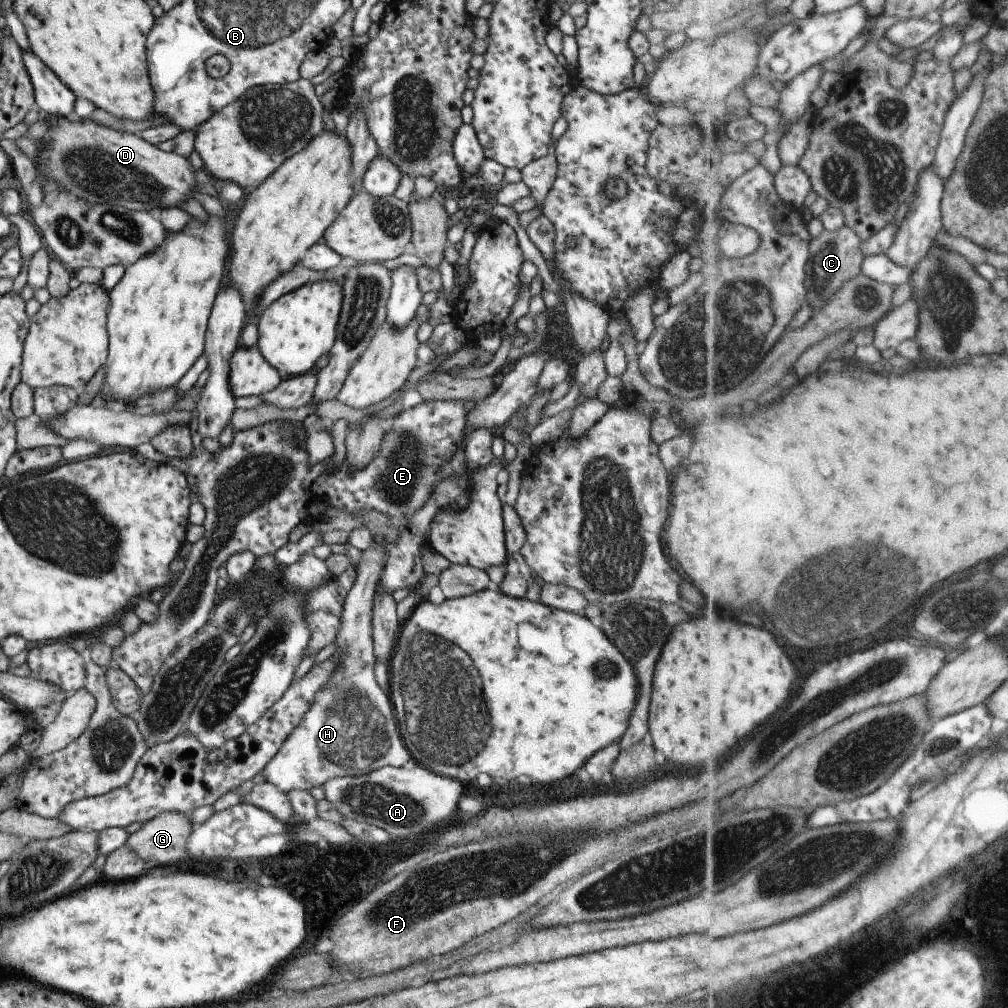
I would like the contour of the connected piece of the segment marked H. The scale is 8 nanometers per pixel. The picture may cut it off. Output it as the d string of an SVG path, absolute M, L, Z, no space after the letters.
M373 533L373 546L359 552L356 578L351 589L344 596L340 615L340 628L336 635L335 651L342 652L338 670L330 682L314 697L312 706L302 717L301 723L287 736L277 753L262 769L265 783L275 786L281 793L290 790L309 791L325 782L346 775L363 775L382 767L401 767L410 759L402 744L396 726L394 711L388 696L383 694L373 675L374 655L372 654L371 618L372 601L378 588L379 578L386 562L386 541L382 535Z

